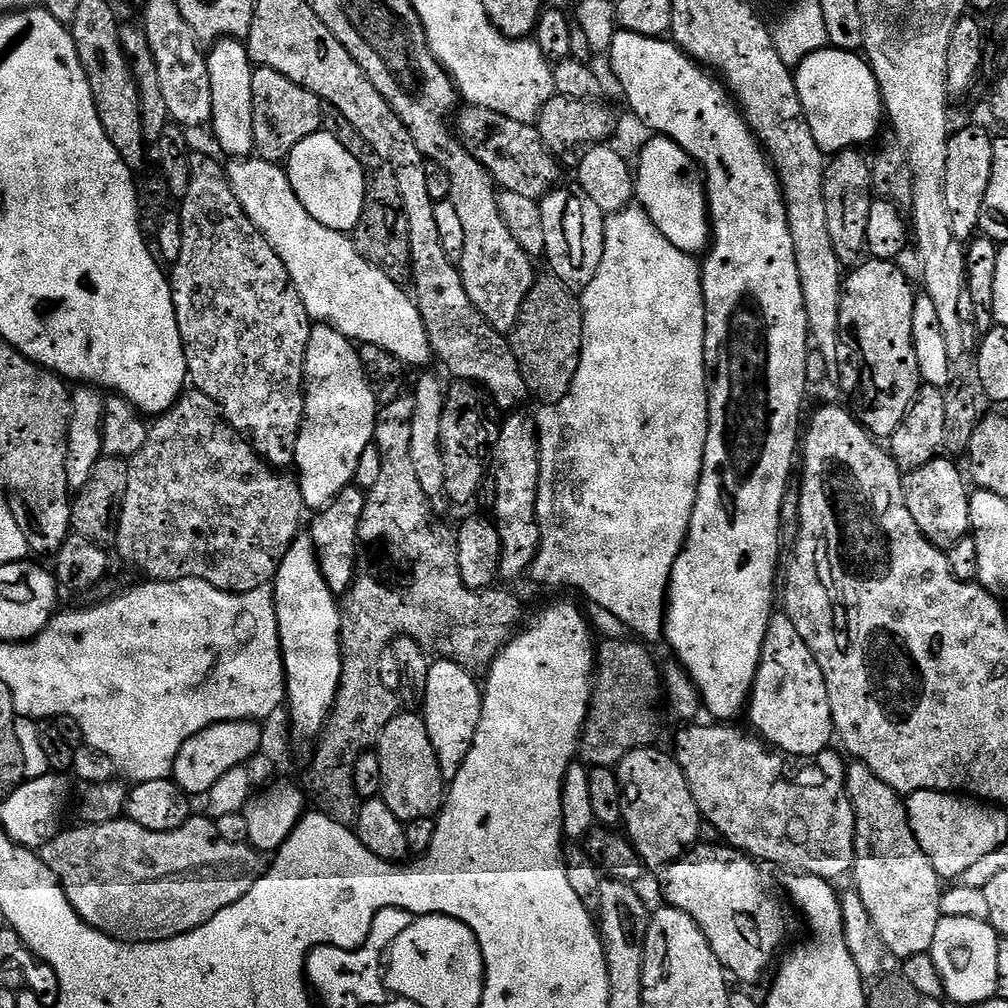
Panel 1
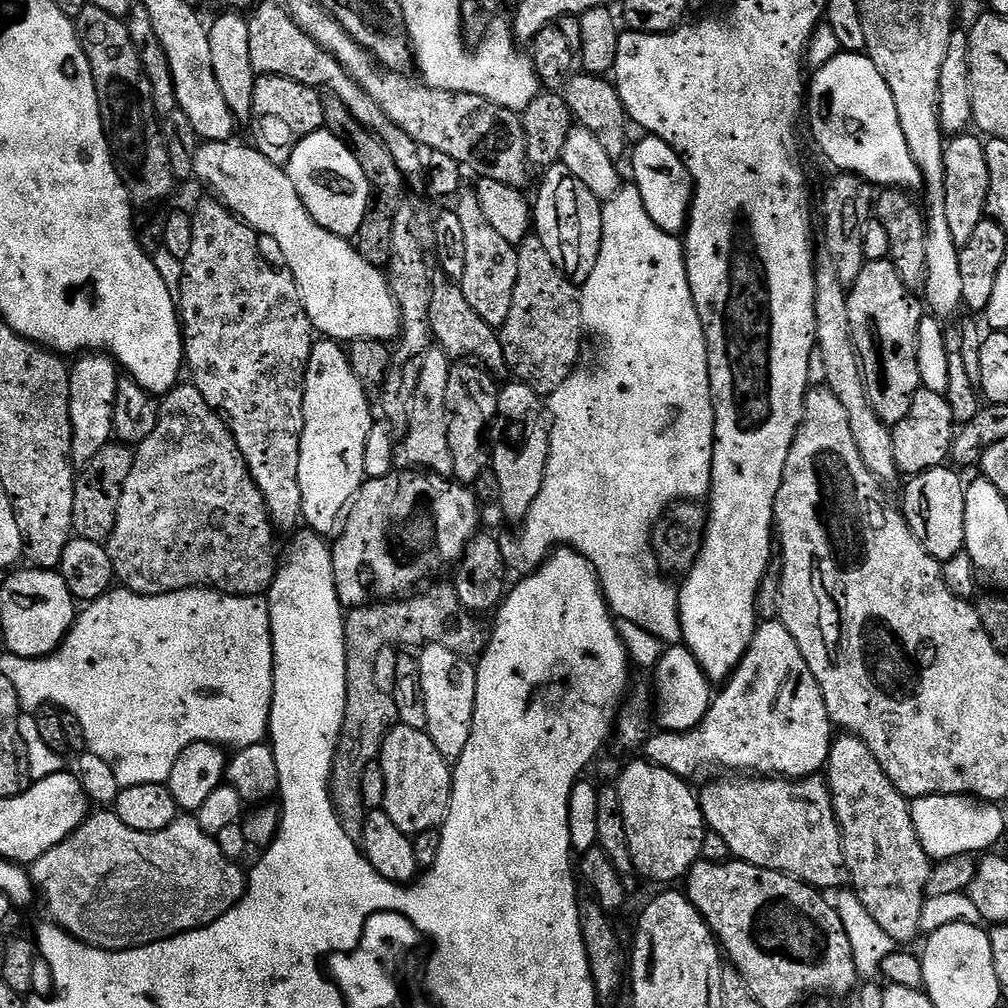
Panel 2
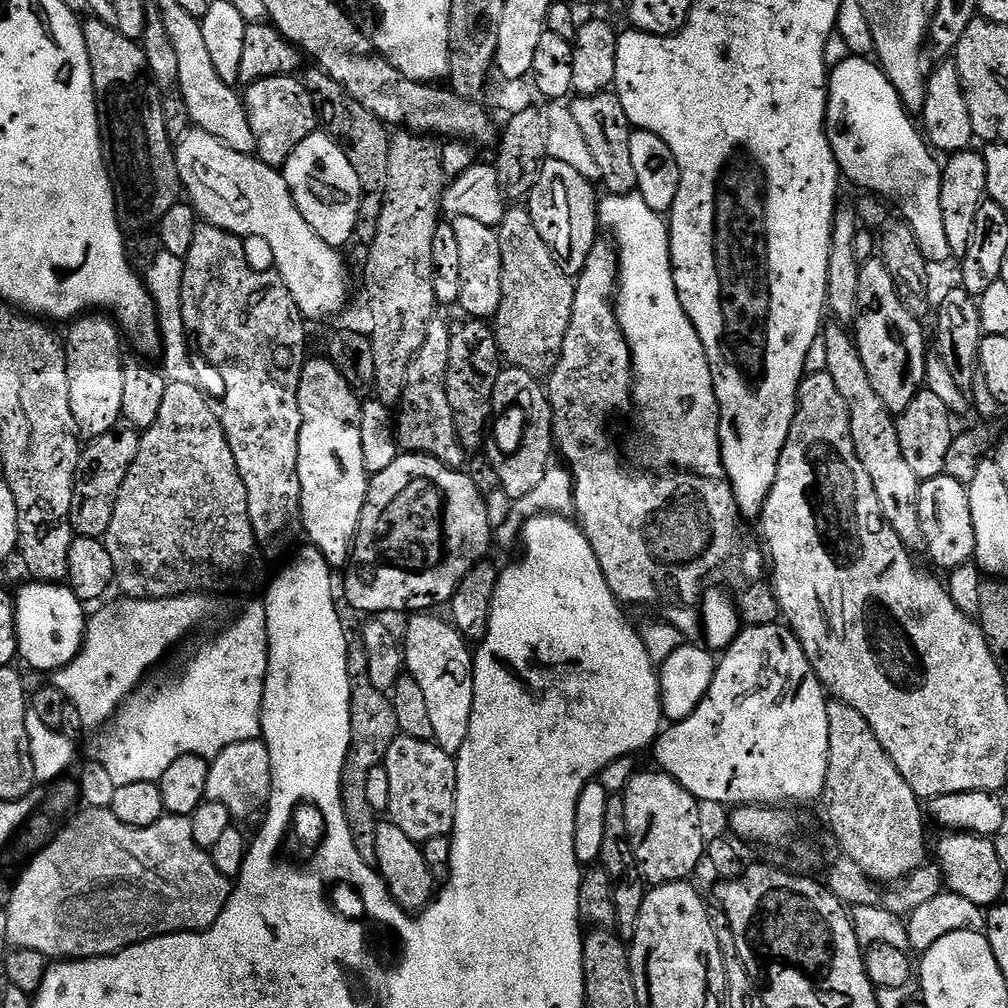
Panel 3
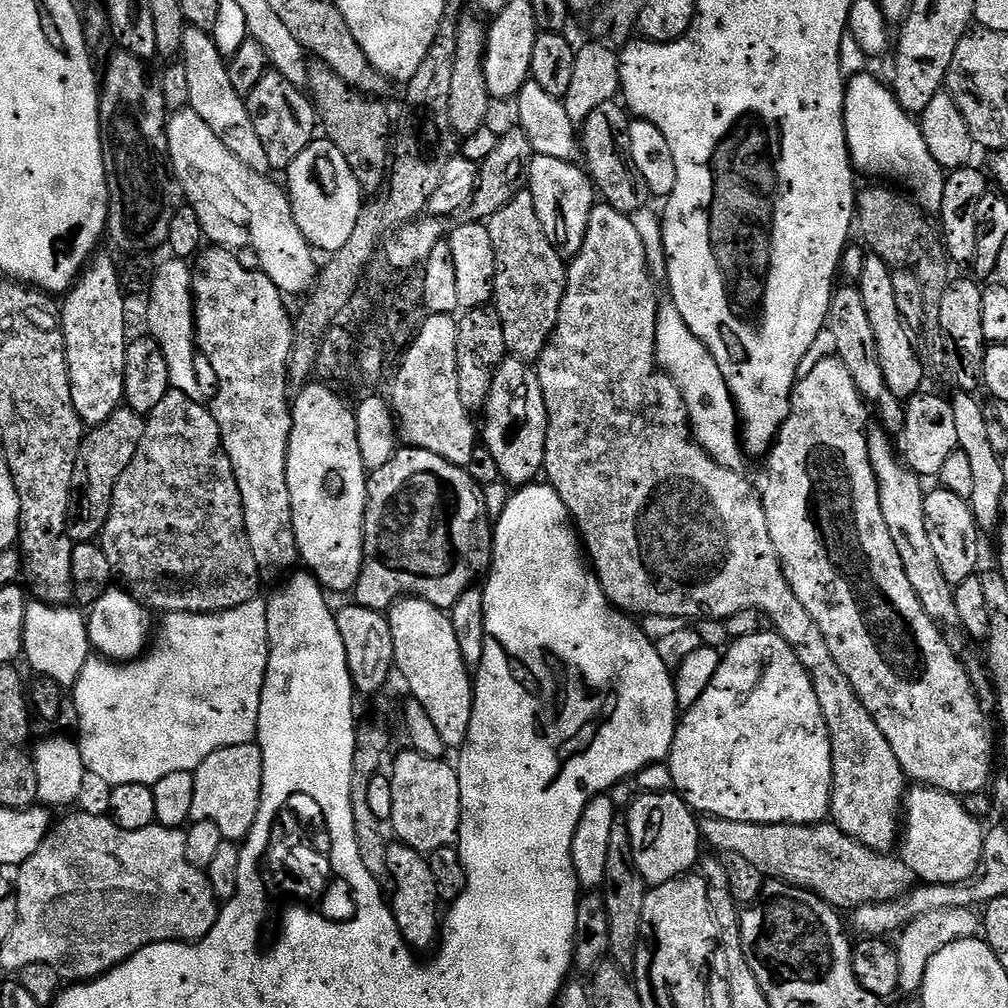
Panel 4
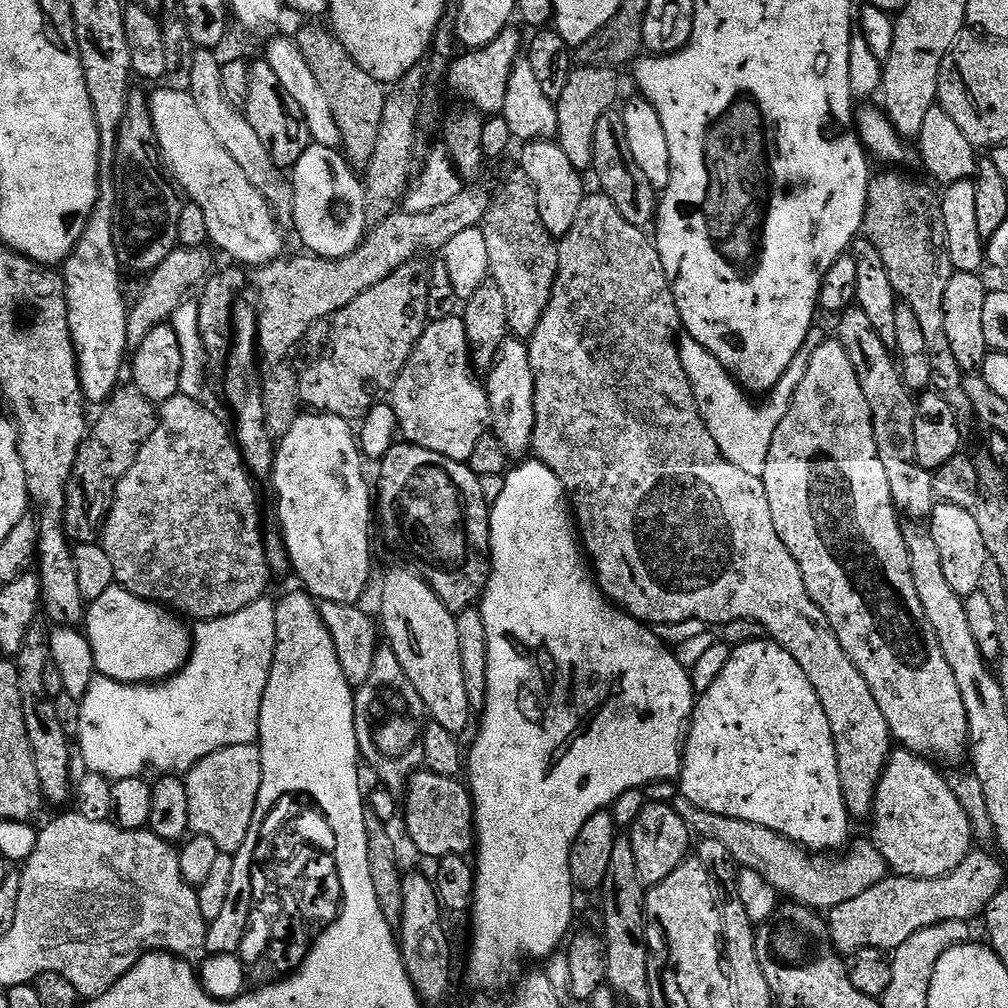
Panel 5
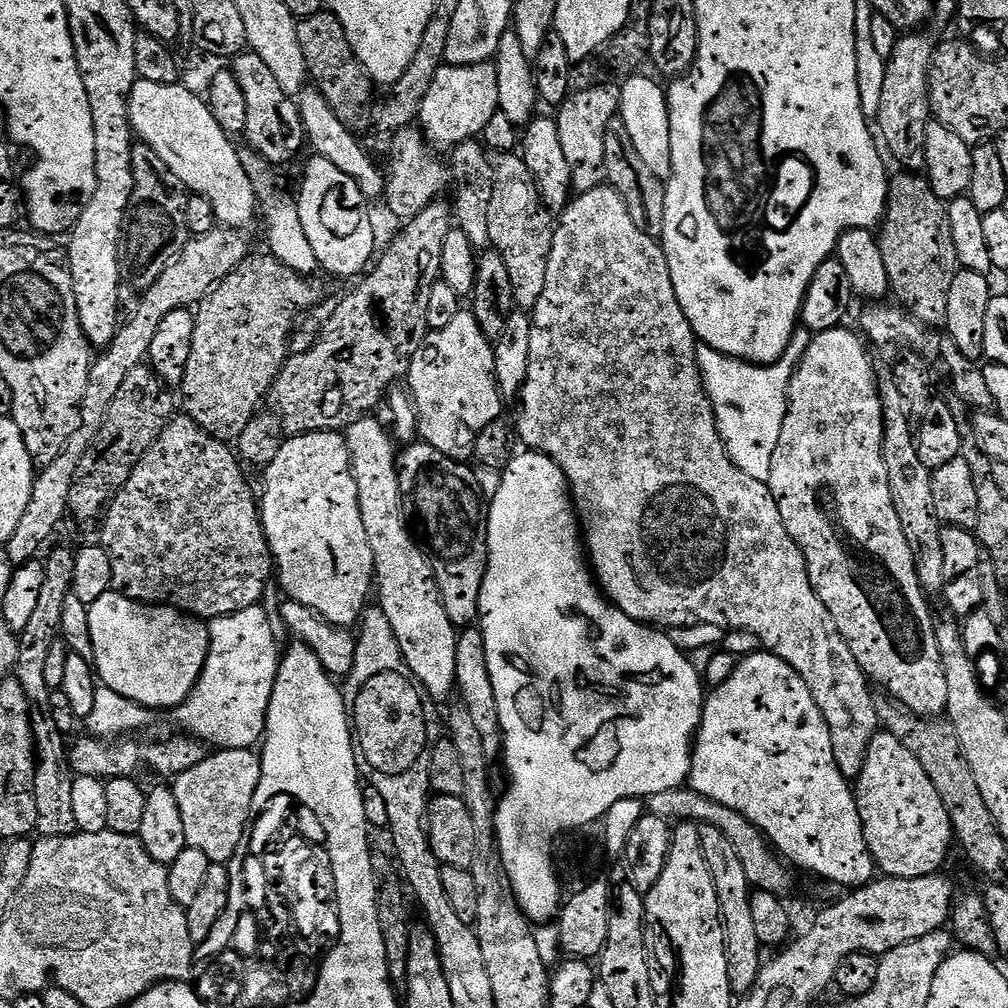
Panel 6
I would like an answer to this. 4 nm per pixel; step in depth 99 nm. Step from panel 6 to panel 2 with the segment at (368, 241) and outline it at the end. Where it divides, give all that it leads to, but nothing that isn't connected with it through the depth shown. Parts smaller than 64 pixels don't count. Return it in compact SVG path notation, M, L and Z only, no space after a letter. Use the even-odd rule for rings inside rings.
M321 130L298 142L298 146L292 151L292 157L288 159L286 171L290 182L294 182L294 190L298 190L298 198L302 198L310 218L318 226L322 226L330 234L345 238L355 237L359 233L373 190L368 185L366 174L362 174L362 166L358 166L355 152L350 151L333 132Z

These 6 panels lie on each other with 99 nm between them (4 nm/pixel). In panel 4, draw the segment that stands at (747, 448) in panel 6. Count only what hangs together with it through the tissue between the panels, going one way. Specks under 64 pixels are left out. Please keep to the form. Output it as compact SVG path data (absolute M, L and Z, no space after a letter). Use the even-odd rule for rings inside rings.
M671 302L661 303L656 314L656 360L676 383L686 402L688 423L696 443L707 450L708 456L714 458L718 466L744 472L746 453L738 439L736 402L726 386L726 378L722 378L722 370L718 370L718 362L714 362L710 350L706 350L690 326L682 322L682 314L678 314Z

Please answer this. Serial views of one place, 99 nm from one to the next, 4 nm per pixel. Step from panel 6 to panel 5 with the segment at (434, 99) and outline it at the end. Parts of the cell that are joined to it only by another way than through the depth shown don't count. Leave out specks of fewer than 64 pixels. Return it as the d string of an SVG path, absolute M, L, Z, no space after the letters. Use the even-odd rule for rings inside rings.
M509 26L494 38L485 48L465 51L451 61L446 73L449 84L464 100L469 100L471 107L481 114L500 114L506 106L506 86L510 86L510 74L516 61L522 56L522 40L516 26Z

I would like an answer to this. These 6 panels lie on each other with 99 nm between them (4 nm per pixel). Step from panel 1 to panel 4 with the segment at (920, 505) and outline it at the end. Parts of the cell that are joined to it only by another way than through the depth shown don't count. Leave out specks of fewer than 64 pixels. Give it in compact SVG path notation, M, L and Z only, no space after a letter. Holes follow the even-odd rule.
M933 487L924 497L926 506L926 531L938 558L938 566L946 582L953 586L966 582L966 578L977 575L976 559L980 556L980 536L982 529L976 525L972 505L965 497L951 492L949 488Z

